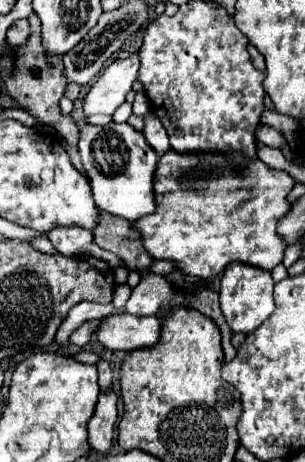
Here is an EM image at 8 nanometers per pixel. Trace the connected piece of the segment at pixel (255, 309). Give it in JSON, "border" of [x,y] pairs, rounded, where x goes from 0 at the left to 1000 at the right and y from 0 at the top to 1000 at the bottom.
{"border":[[[757,569],[725,600],[718,660],[725,660],[731,686],[738,686],[738,695],[764,721],[797,721],[797,725],[830,721],[902,669],[889,591],[862,587],[849,578],[823,578],[823,574],[797,574],[797,569]]]}

